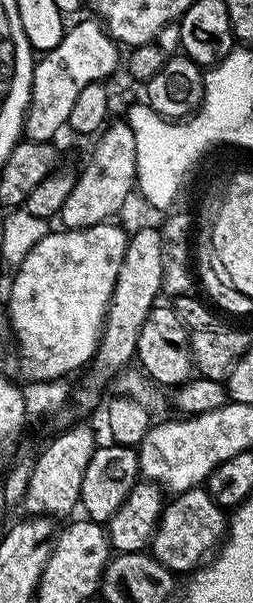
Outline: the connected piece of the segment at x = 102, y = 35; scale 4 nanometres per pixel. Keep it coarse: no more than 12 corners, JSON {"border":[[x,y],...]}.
{"border":[[101,21],[35,61],[25,137],[53,143],[72,103],[117,66]]}

